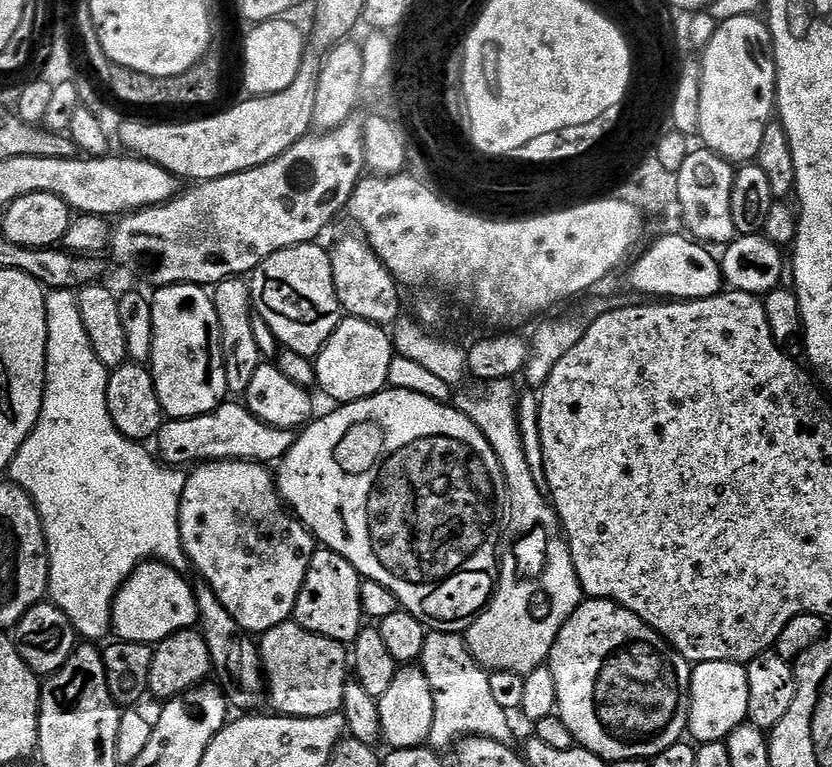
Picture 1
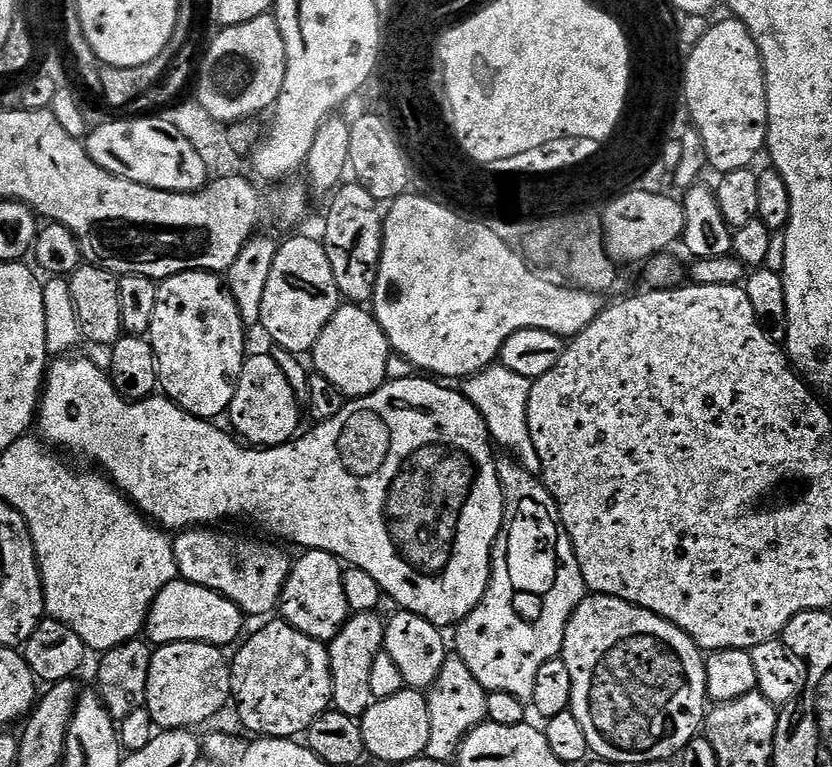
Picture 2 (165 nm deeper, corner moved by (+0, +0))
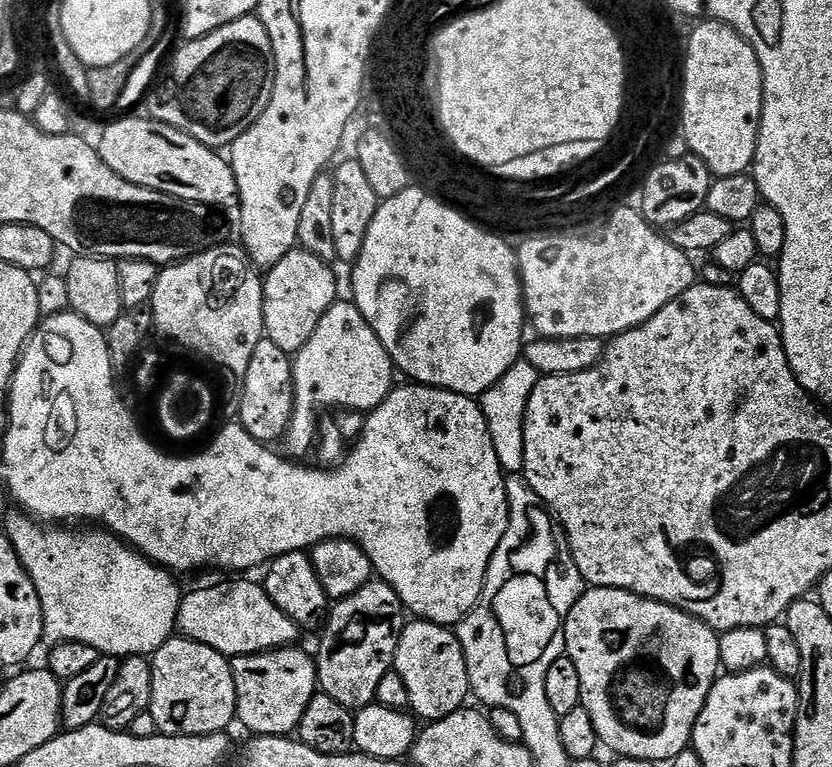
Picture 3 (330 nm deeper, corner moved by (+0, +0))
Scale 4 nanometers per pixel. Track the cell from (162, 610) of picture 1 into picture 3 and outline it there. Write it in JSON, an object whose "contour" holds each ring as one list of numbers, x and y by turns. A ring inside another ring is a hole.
{"contour":[[232,578,229,584,216,584,213,588,200,588,197,592,192,592,183,597,178,610,176,627,181,637,197,640,214,650,221,652,223,656,229,658,233,656,253,656,259,652,270,652,274,648,286,648,297,643,296,640,302,636,301,629,296,627,294,621,286,618,274,602,266,594,263,583,251,584,248,578]]}

